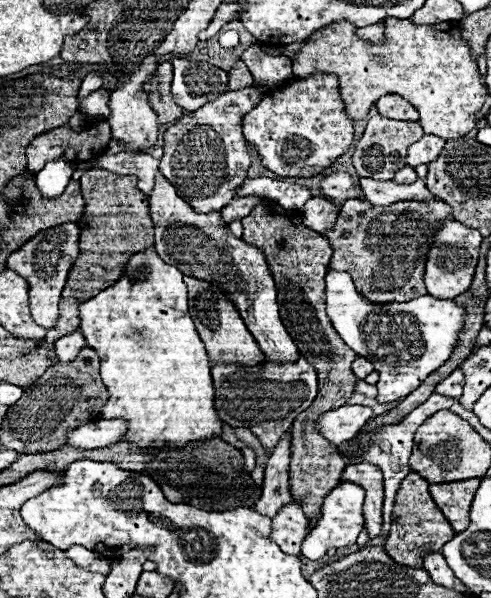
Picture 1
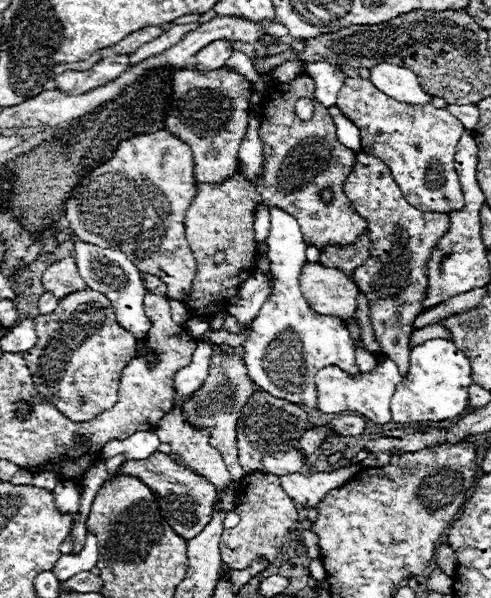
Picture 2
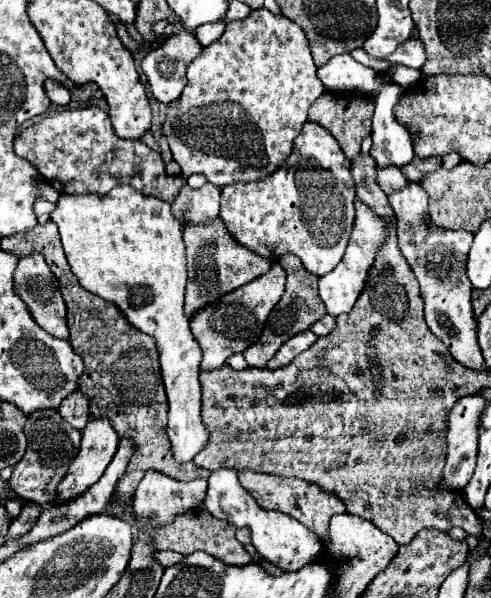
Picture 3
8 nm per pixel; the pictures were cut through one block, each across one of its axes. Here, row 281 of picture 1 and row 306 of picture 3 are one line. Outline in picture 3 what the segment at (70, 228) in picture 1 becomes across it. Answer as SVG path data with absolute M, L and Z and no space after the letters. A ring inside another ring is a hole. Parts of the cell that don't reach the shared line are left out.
M30 254L26 258L20 258L14 270L14 292L22 298L22 302L26 304L26 308L30 310L32 318L36 320L40 328L44 328L54 338L68 340L70 334L68 334L68 324L66 324L66 304L62 300L58 280L54 278L54 274L50 272L48 264L44 262L40 254Z

